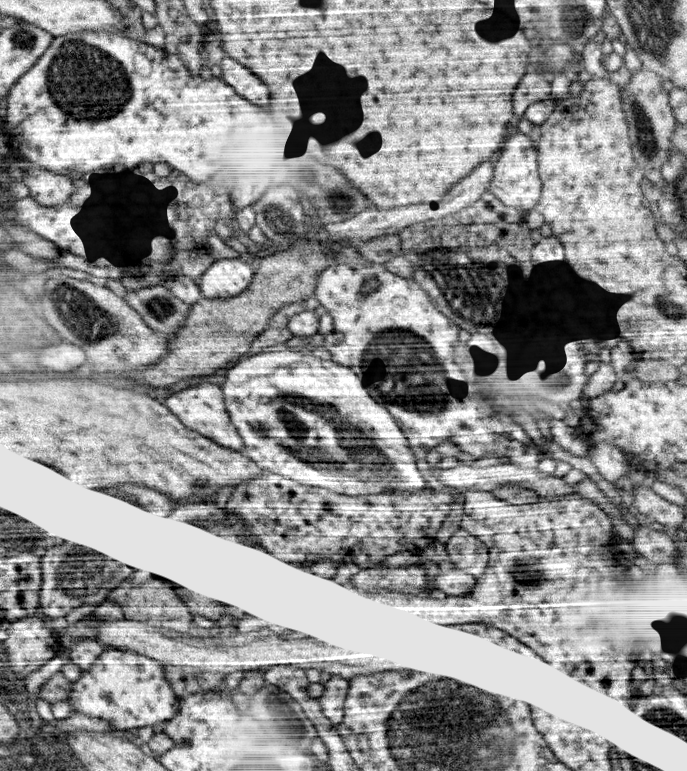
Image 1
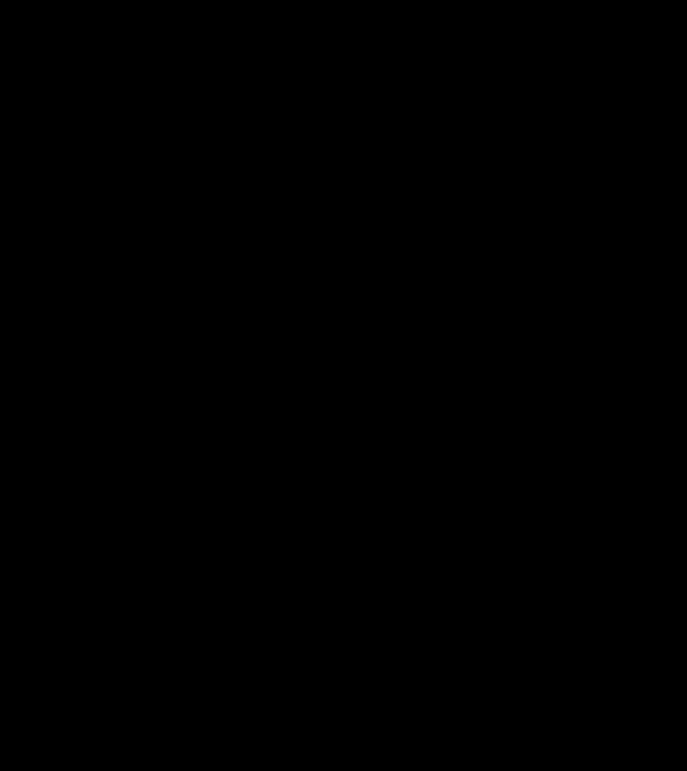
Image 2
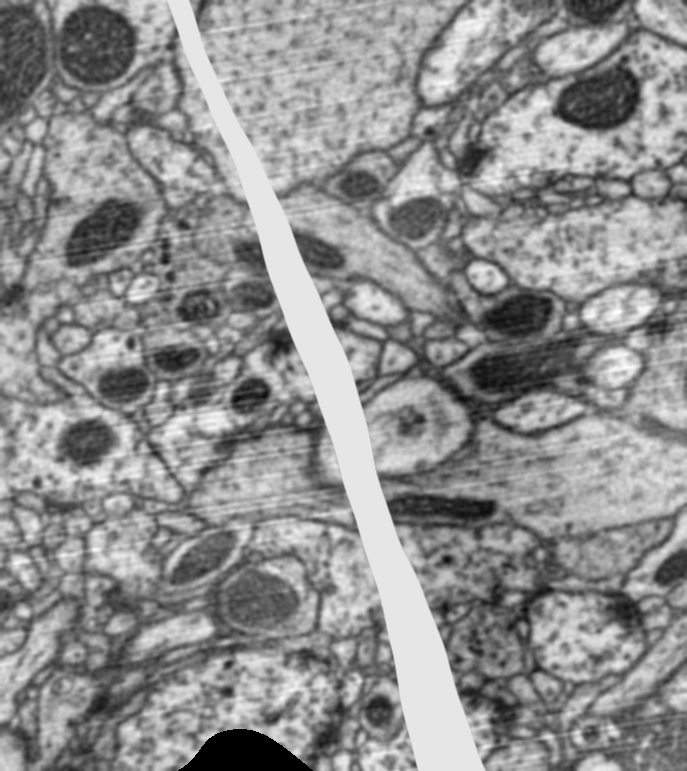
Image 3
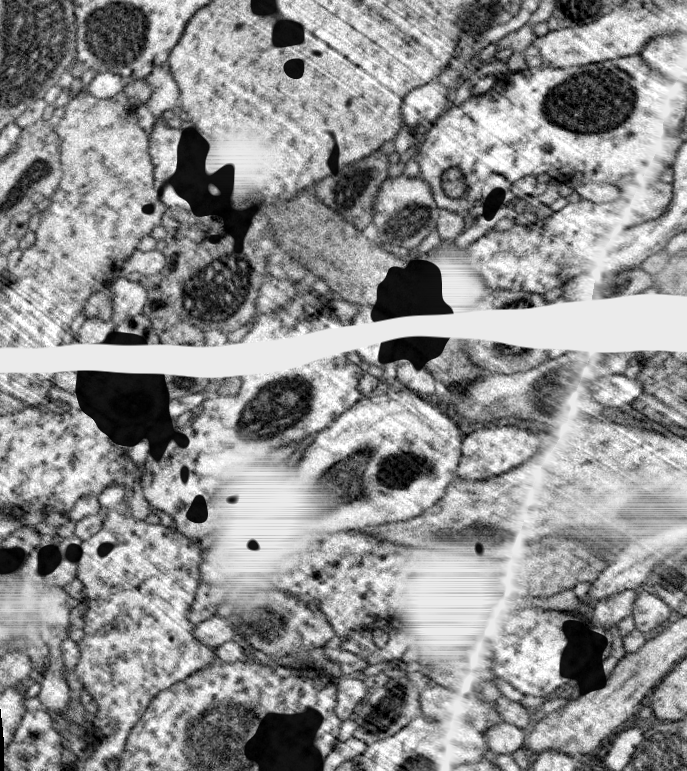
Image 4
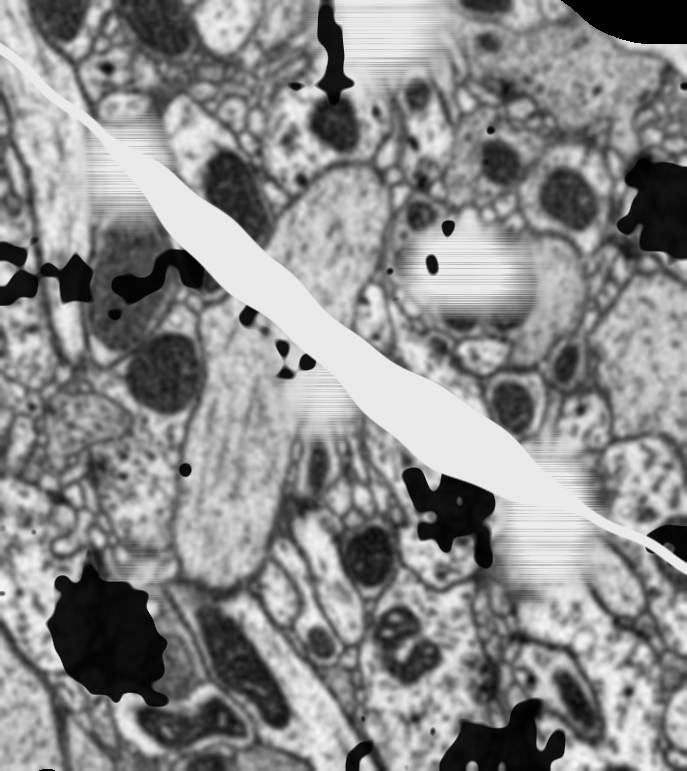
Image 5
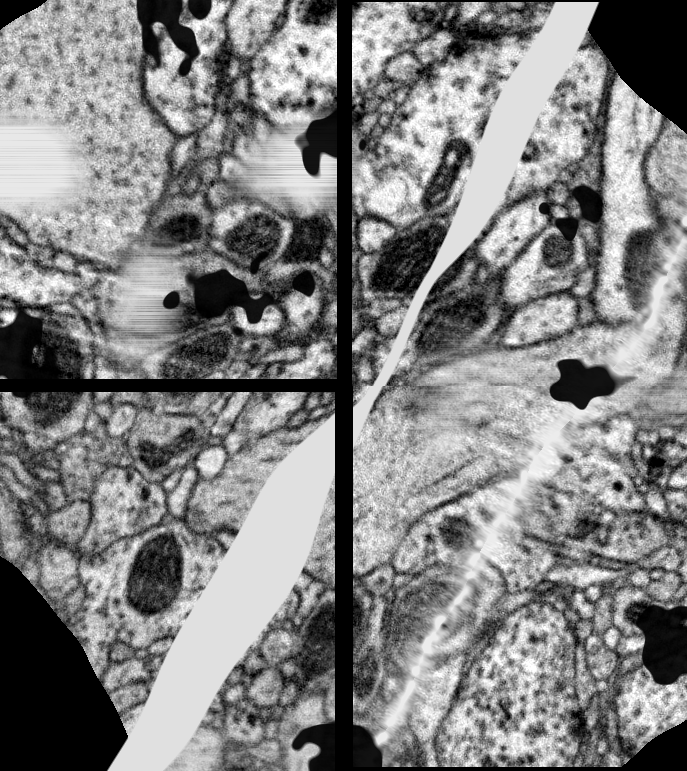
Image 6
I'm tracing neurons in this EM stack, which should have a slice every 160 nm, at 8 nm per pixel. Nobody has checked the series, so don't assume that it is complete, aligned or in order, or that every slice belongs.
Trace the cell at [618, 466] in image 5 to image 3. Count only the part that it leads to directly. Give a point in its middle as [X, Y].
[504, 18]

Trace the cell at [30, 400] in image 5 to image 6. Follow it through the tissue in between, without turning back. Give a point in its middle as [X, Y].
[603, 663]

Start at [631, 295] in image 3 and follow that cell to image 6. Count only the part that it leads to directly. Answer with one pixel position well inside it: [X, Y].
[515, 227]

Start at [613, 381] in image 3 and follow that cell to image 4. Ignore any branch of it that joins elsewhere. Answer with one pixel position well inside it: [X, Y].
[615, 391]

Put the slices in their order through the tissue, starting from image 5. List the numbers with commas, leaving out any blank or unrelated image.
5, 6, 3, 4, 1

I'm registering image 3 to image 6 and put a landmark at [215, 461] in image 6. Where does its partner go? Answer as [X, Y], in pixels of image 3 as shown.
[209, 393]

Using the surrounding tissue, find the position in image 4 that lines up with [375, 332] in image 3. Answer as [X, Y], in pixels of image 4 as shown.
[350, 361]

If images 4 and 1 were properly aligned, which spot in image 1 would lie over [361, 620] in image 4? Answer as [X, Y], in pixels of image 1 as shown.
[333, 575]

